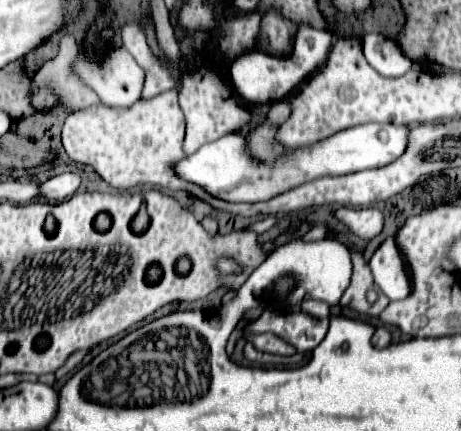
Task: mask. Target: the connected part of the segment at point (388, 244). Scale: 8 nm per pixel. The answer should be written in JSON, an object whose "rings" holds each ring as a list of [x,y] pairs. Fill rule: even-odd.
{"rings":[[[387,238],[377,248],[369,266],[375,276],[375,284],[383,290],[389,300],[403,300],[411,292],[411,284],[393,238]]]}

